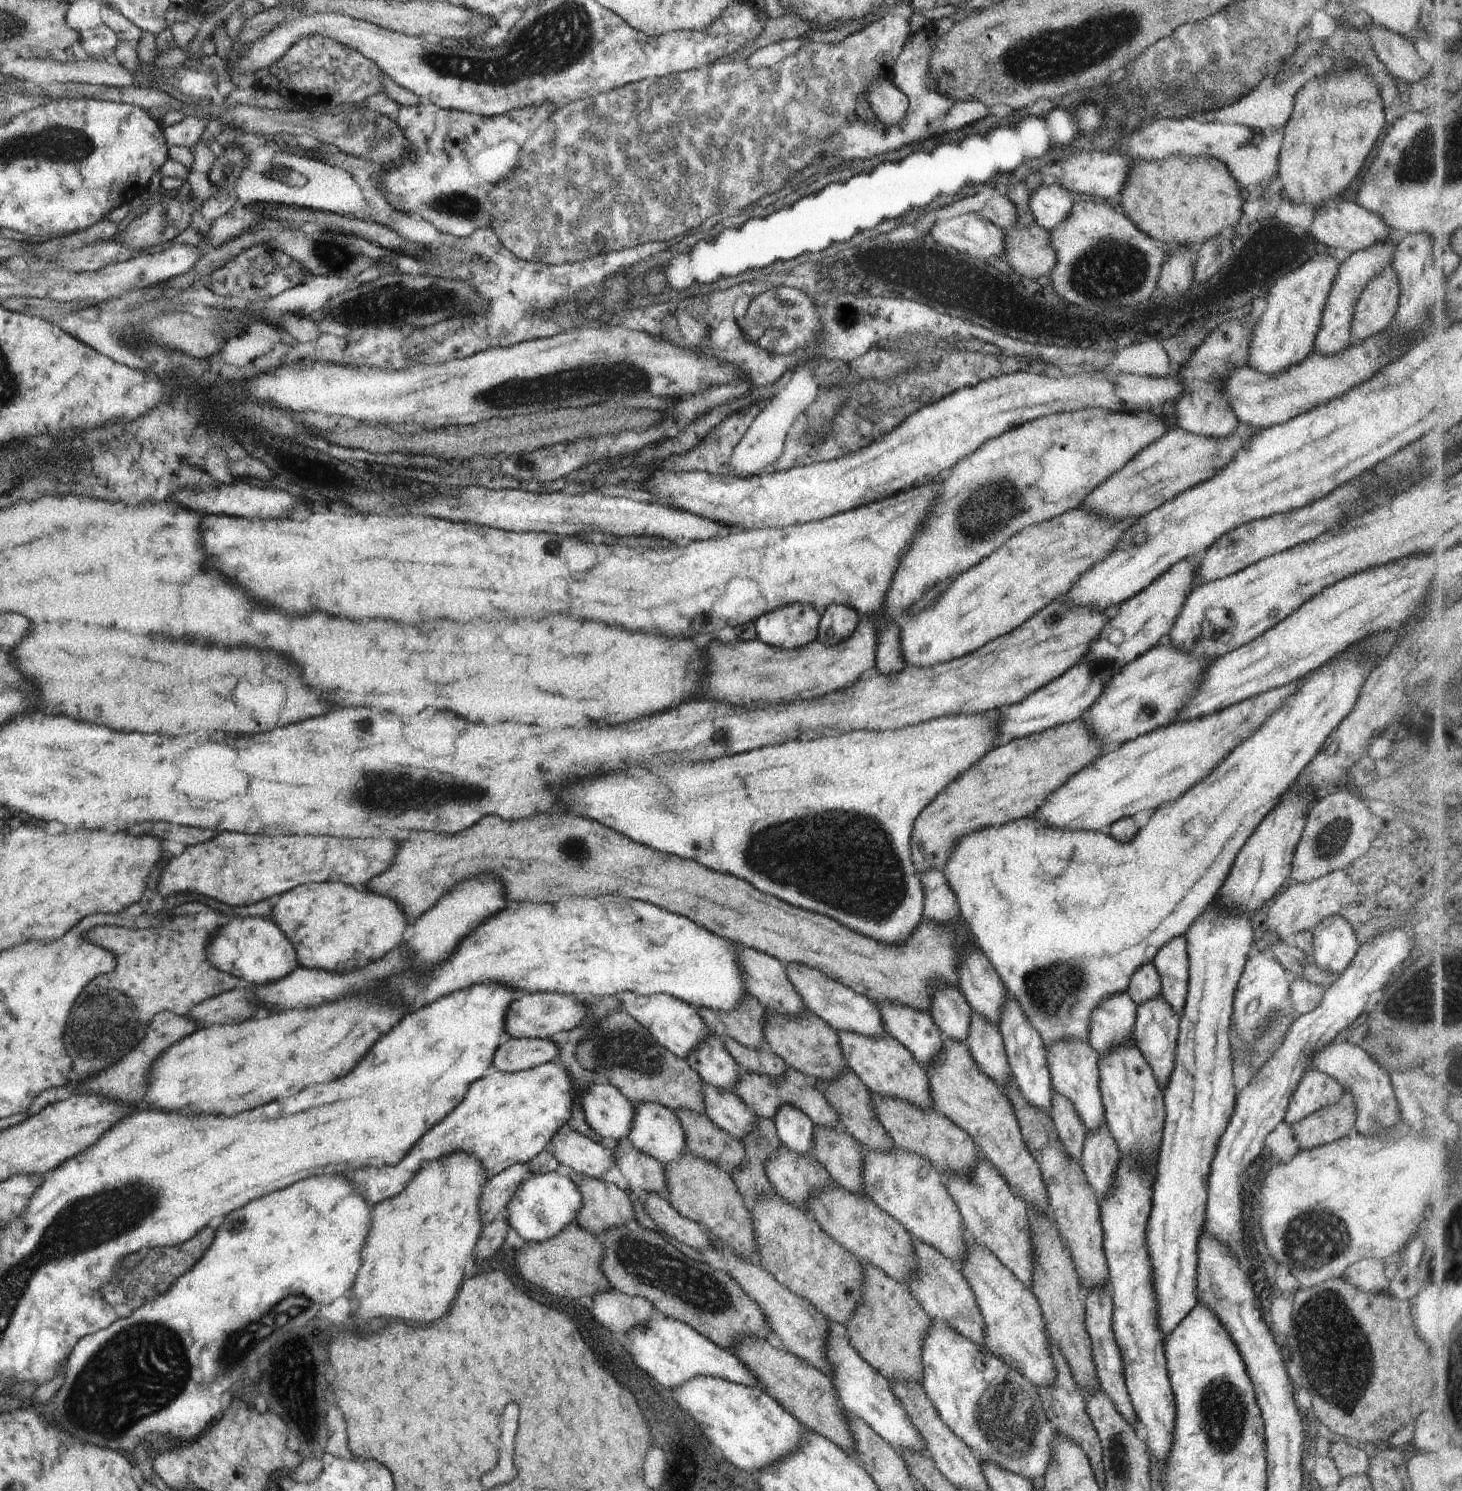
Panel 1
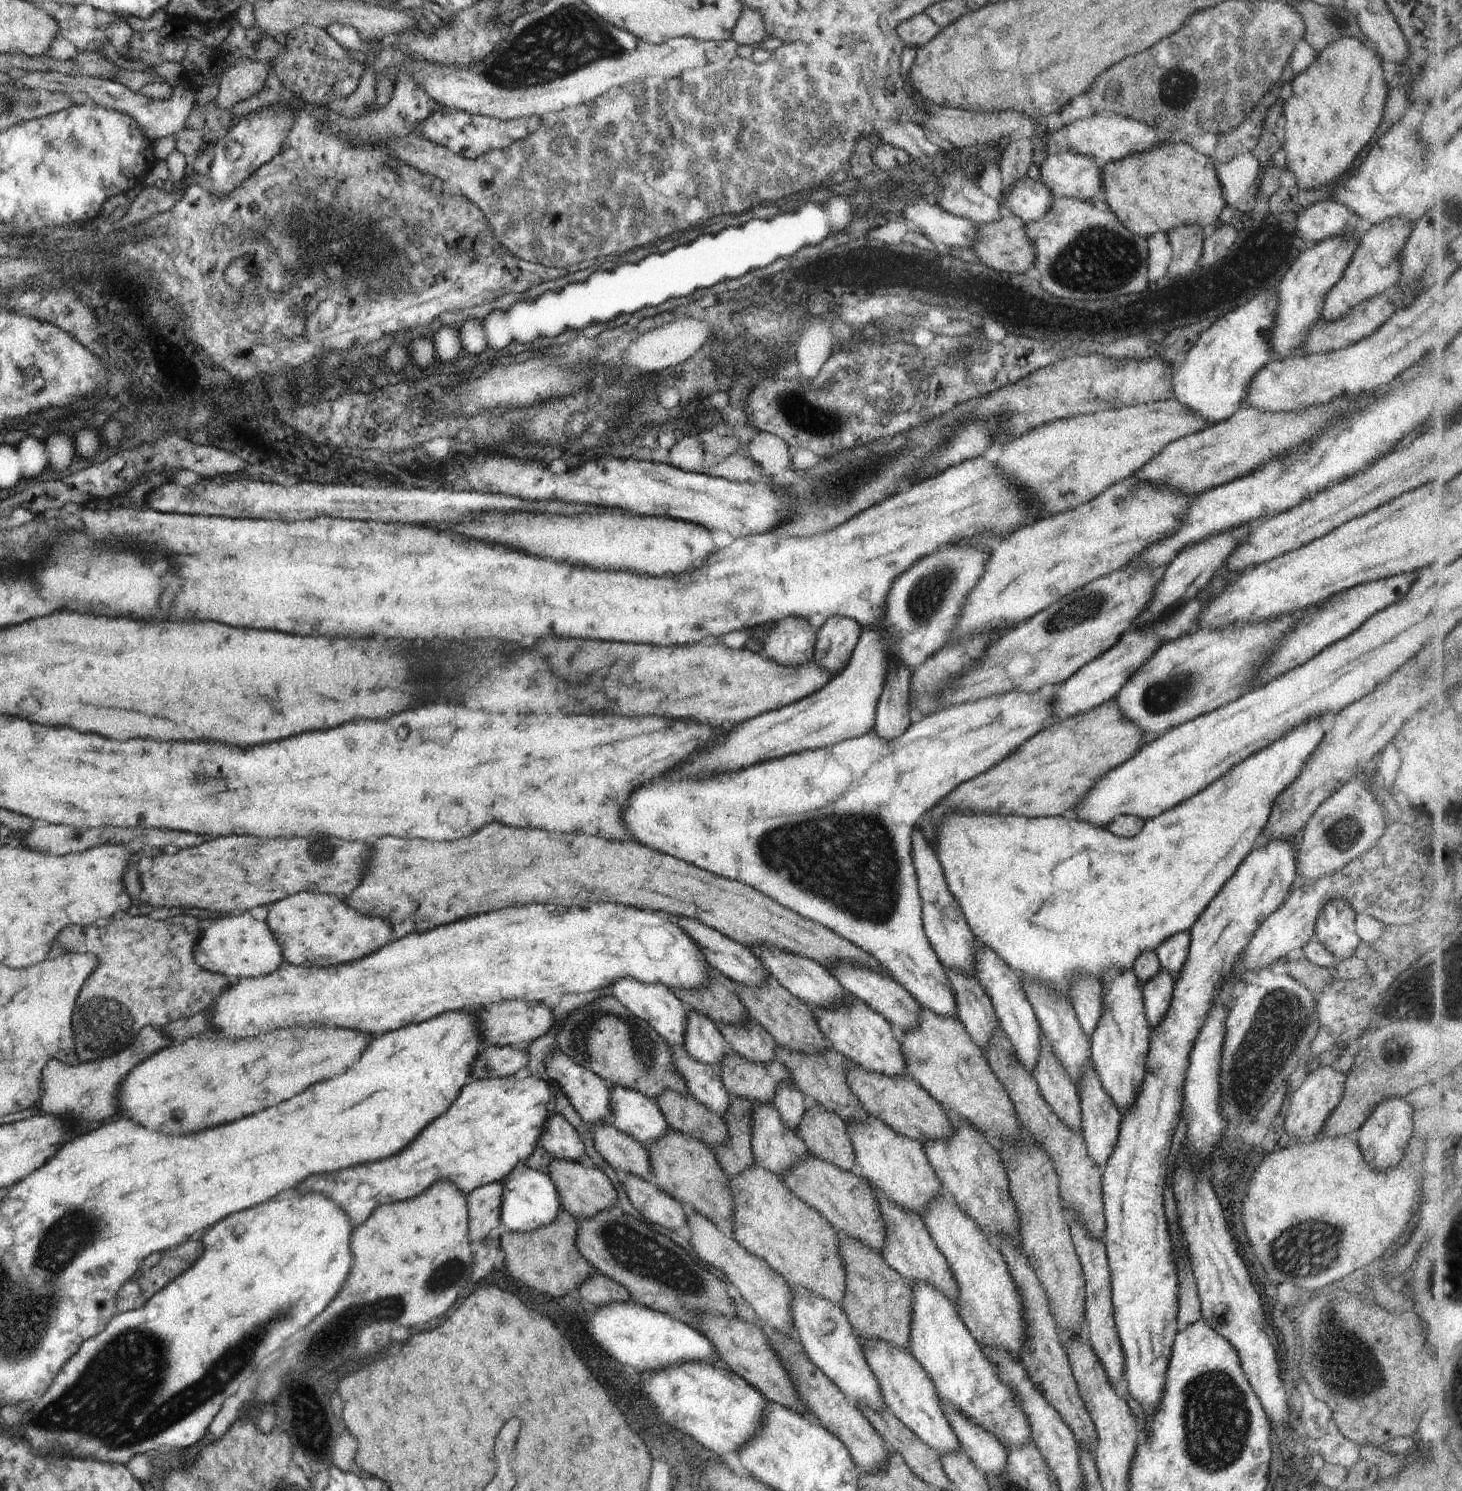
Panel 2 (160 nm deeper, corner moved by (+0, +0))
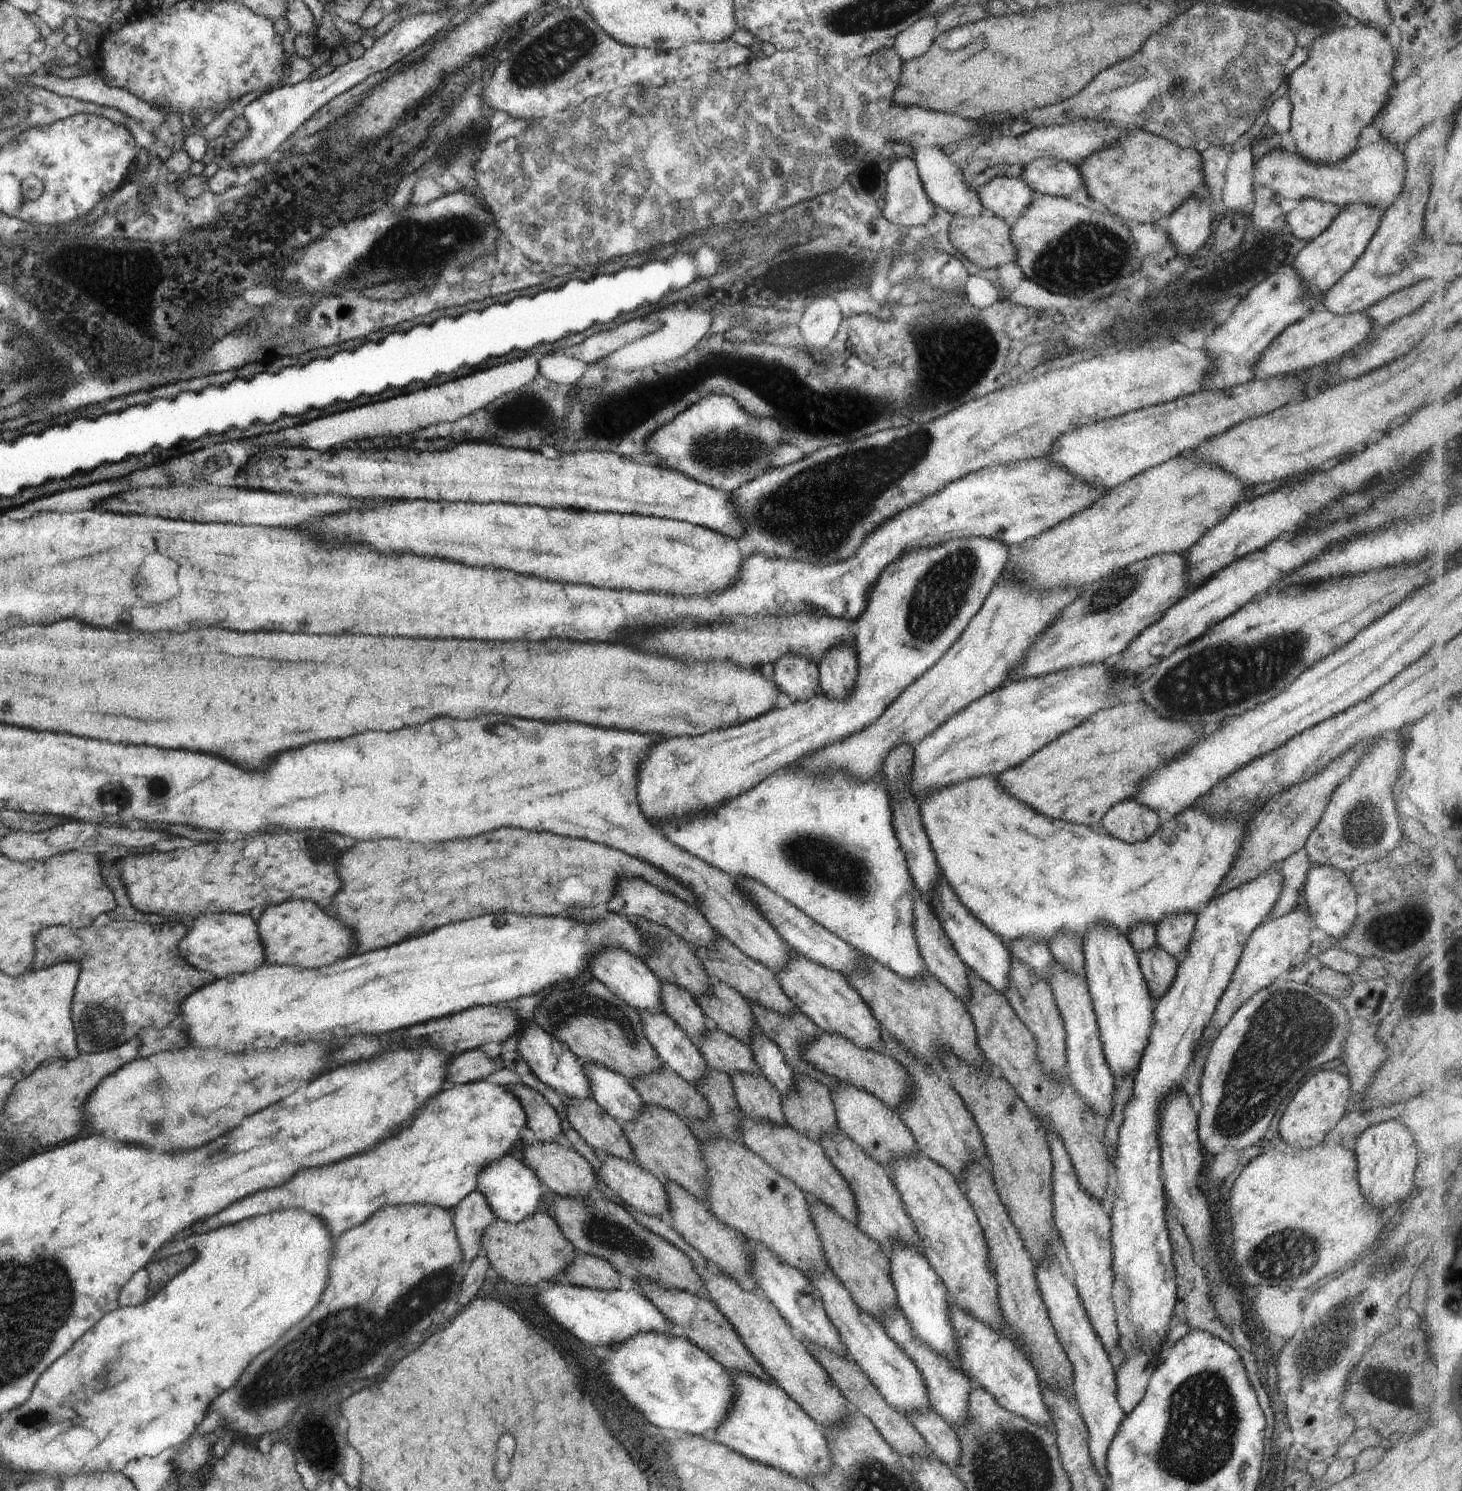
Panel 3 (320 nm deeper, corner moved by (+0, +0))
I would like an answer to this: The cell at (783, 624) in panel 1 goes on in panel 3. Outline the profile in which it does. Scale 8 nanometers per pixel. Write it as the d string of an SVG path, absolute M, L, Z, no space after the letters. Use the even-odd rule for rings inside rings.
M784 655L773 667L773 682L788 701L807 701L820 693L819 668L801 655Z

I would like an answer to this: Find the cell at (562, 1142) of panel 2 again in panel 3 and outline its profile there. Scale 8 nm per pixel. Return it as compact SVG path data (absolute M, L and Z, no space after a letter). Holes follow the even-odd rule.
M524 1083L507 1084L507 1089L519 1099L526 1113L525 1126L534 1132L537 1142L555 1141L562 1132L561 1120L548 1101Z

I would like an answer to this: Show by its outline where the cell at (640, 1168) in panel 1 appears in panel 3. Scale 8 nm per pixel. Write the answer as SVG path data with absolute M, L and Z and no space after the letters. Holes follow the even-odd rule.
M592 1098L564 1099L566 1114L572 1128L596 1153L614 1155L637 1164L632 1147L618 1121Z

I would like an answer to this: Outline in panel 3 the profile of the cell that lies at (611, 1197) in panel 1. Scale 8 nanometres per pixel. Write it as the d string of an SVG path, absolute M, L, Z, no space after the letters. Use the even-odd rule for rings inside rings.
M556 1141L533 1142L525 1146L522 1151L524 1164L530 1167L536 1176L541 1180L546 1189L554 1191L563 1197L584 1198L588 1195L596 1195L596 1174L592 1167L574 1148L564 1147Z

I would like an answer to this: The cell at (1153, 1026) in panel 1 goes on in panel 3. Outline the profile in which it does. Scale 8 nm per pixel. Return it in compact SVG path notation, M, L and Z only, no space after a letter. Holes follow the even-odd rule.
M1160 945L1139 952L1137 959L1150 994L1156 1002L1169 989L1174 980L1179 965L1178 960Z

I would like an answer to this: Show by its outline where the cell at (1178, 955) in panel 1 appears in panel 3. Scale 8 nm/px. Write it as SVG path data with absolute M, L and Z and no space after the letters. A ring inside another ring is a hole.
M1178 913L1164 917L1156 926L1157 944L1178 959L1192 940L1197 916L1194 913Z

